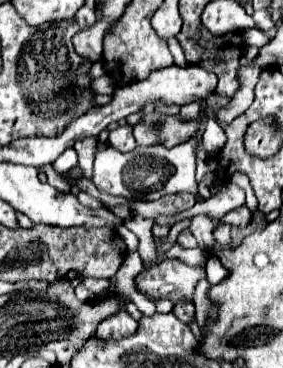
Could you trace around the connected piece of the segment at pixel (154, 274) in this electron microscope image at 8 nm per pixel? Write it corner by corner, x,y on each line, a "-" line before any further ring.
166,258
154,268
140,272
136,286
152,300
168,298
178,302
182,298
192,300
192,290
200,278
204,278
204,264
200,268
192,268
176,258

